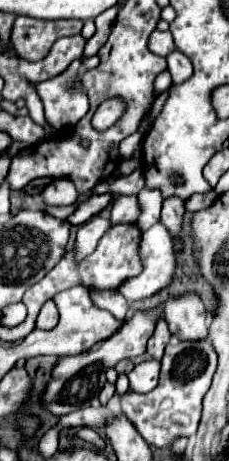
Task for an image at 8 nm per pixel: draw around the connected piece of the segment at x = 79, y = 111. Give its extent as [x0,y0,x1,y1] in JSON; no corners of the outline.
[34,61,88,131]

